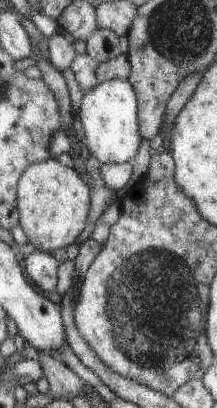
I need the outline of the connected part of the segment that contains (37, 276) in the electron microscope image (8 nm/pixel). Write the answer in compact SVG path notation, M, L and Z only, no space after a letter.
M35 250L25 256L24 271L42 291L52 291L58 279L56 259L49 253L42 250Z

